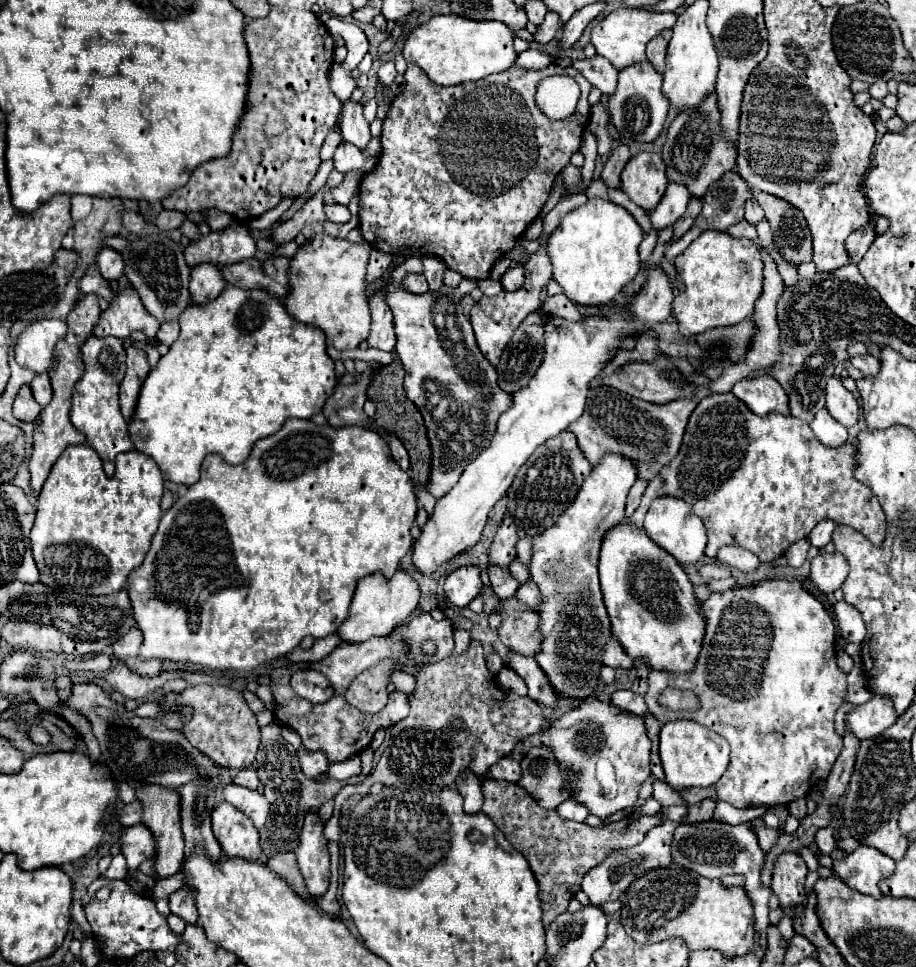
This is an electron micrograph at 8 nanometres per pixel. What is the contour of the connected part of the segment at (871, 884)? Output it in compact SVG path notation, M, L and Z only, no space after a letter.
M860 846L852 854L848 854L842 860L834 860L834 872L854 890L880 898L880 880L884 876L892 876L894 872L894 860L884 856L882 852Z

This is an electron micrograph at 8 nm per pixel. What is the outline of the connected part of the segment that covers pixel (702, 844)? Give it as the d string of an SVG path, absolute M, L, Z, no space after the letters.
M708 820L704 824L680 824L676 828L676 844L672 848L672 856L676 864L694 870L706 878L722 878L726 874L742 874L746 878L744 890L748 892L752 904L754 904L754 918L756 918L756 932L760 934L760 946L766 946L766 928L770 924L768 920L768 898L772 896L772 890L762 886L760 872L764 868L764 852L758 844L758 836L750 822L744 824L726 824L726 822L714 822Z

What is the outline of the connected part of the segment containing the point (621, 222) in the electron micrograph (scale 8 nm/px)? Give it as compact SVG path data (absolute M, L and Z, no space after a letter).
M592 198L588 204L564 216L548 240L554 280L572 302L582 306L608 304L618 298L624 286L630 284L640 272L642 262L638 246L642 240L644 232L628 210L610 200Z

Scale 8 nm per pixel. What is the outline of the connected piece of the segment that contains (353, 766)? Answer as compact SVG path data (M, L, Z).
M354 755L351 758L338 763L333 763L329 766L328 770L320 774L318 780L323 779L325 776L335 778L336 780L342 781L347 780L352 776L359 775L361 773L361 758L360 755Z

